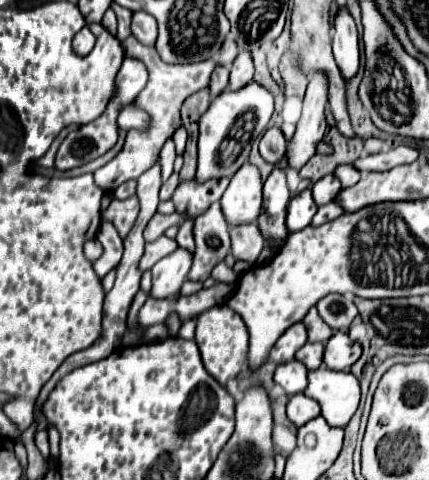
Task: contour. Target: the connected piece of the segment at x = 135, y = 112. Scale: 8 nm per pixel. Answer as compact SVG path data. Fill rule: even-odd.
M135 106L125 108L123 112L119 112L119 128L121 130L133 130L133 128L147 128L149 124L149 116L145 110L139 110Z

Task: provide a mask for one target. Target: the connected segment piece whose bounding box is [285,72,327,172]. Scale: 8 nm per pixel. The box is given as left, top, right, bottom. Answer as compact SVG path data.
M321 72L313 74L307 86L301 120L297 122L297 130L285 153L291 170L299 172L307 164L307 160L313 154L311 146L319 144L325 134L325 106L327 106L325 88L327 88L327 78Z

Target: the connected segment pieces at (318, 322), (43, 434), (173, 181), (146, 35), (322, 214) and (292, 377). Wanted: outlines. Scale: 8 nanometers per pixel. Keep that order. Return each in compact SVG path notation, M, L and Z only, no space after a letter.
M311 308L307 312L307 316L303 318L303 324L307 328L307 338L309 342L327 342L333 336L333 330L329 330L329 326L321 320L317 308Z
M44 428L41 431L38 431L35 435L35 444L39 451L41 452L42 456L45 459L49 459L50 456L50 449L49 449L49 440L47 434L47 428Z
M173 172L173 174L171 174L171 178L169 178L167 182L163 182L161 192L159 192L159 200L169 200L169 198L173 196L173 192L175 192L177 184L179 184L179 176L177 176L177 172Z
M135 12L133 14L133 24L131 24L133 36L145 44L145 46L153 46L155 38L157 38L157 22L151 14L147 12Z
M329 202L329 204L325 204L325 206L321 206L319 210L317 210L317 214L313 216L313 226L319 226L319 224L325 224L325 222L329 222L329 220L335 220L335 218L339 218L341 214L345 214L345 210L337 204L337 202Z
M289 360L289 364L277 366L273 380L287 392L287 396L299 394L307 388L307 368L299 360Z

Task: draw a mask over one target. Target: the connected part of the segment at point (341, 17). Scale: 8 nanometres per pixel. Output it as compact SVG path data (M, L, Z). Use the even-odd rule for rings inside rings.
M341 8L333 26L333 56L343 80L351 80L359 72L359 36L351 14Z

